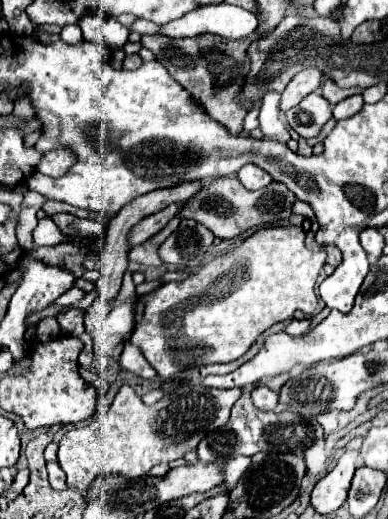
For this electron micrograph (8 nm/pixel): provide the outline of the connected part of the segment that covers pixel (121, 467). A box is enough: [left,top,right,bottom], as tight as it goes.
[57,384,243,490]

